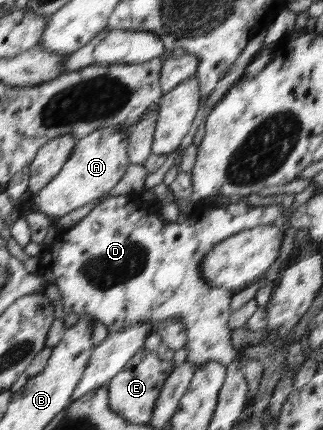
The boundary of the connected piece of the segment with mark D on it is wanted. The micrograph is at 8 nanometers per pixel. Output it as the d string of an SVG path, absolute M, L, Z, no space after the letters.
M132 192L118 196L110 195L108 198L104 199L104 202L100 202L96 205L91 212L85 218L82 218L75 226L60 232L57 239L49 247L45 248L40 259L42 267L37 272L37 275L41 276L43 280L46 280L48 285L57 284L58 288L62 290L64 293L65 313L74 312L74 314L79 314L81 317L95 317L98 322L105 324L109 333L126 329L129 326L139 323L146 323L149 320L158 322L158 320L168 320L168 318L174 318L175 316L174 320L180 320L186 327L187 339L185 346L188 348L188 354L186 354L185 362L201 365L208 361L218 361L228 366L240 354L239 349L234 349L232 346L232 341L230 340L231 330L227 327L228 321L230 320L229 316L231 315L229 307L230 300L234 291L232 289L208 284L203 279L203 262L206 260L207 254L210 253L216 245L226 241L230 237L234 237L235 234L254 229L256 226L280 222L284 214L284 206L282 202L268 206L246 206L244 202L222 206L215 205L215 207L211 209L211 213L200 218L194 226L190 226L188 222L184 222L184 218L177 222L172 222L172 218L164 218L164 210L160 208L160 200L144 201L141 192Z

